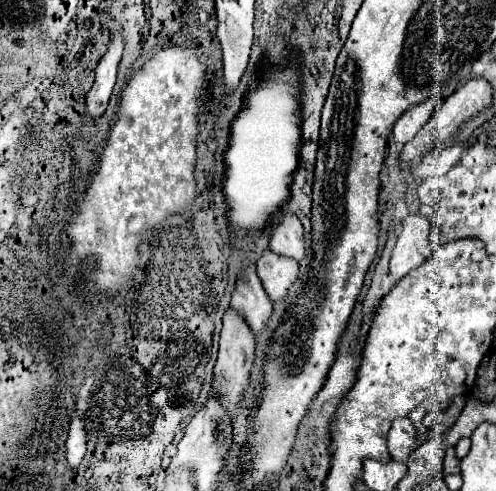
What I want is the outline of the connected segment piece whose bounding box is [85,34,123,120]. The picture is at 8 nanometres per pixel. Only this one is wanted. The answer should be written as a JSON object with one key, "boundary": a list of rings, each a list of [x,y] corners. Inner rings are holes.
{"boundary":[[[115,34],[115,38],[109,44],[109,50],[105,52],[105,56],[101,58],[101,62],[95,70],[97,72],[95,84],[85,98],[85,112],[93,120],[101,118],[105,108],[107,108],[111,90],[115,84],[115,74],[117,74],[117,64],[121,60],[121,54],[123,54],[123,38],[121,38],[121,34]]]}

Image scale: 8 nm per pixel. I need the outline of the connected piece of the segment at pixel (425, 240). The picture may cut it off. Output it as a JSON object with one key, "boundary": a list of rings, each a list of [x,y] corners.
{"boundary":[[[409,214],[401,222],[401,232],[397,236],[397,244],[391,252],[389,274],[395,280],[401,280],[411,268],[423,264],[421,248],[429,246],[429,220],[419,214]]]}

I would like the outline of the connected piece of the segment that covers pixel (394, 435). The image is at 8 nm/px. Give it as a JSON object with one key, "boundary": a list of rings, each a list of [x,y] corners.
{"boundary":[[[397,418],[391,424],[391,430],[387,434],[387,450],[393,460],[407,462],[409,454],[417,448],[415,444],[415,428],[409,418]]]}

